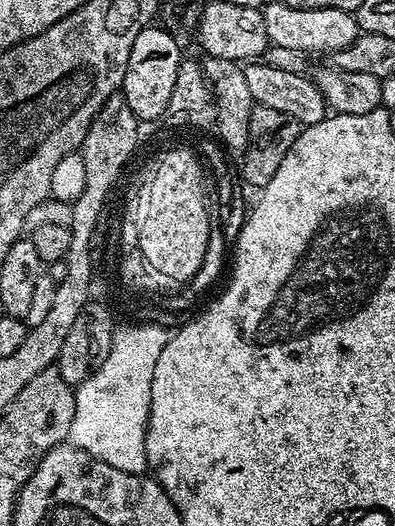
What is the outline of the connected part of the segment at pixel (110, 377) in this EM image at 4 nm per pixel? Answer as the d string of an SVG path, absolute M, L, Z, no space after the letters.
M152 322L130 325L117 325L113 329L110 356L102 360L98 372L84 381L82 396L76 400L70 442L74 446L83 446L86 453L102 460L102 464L110 464L110 468L143 474L149 469L146 432L154 367L158 365L158 356L162 356L162 348L166 348L170 334L165 327Z

